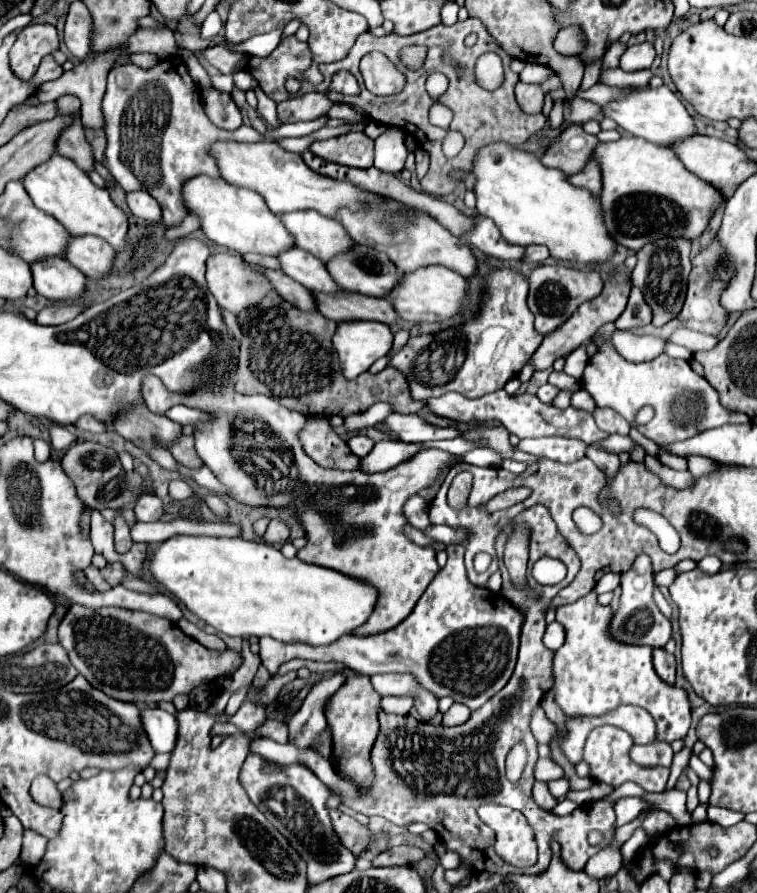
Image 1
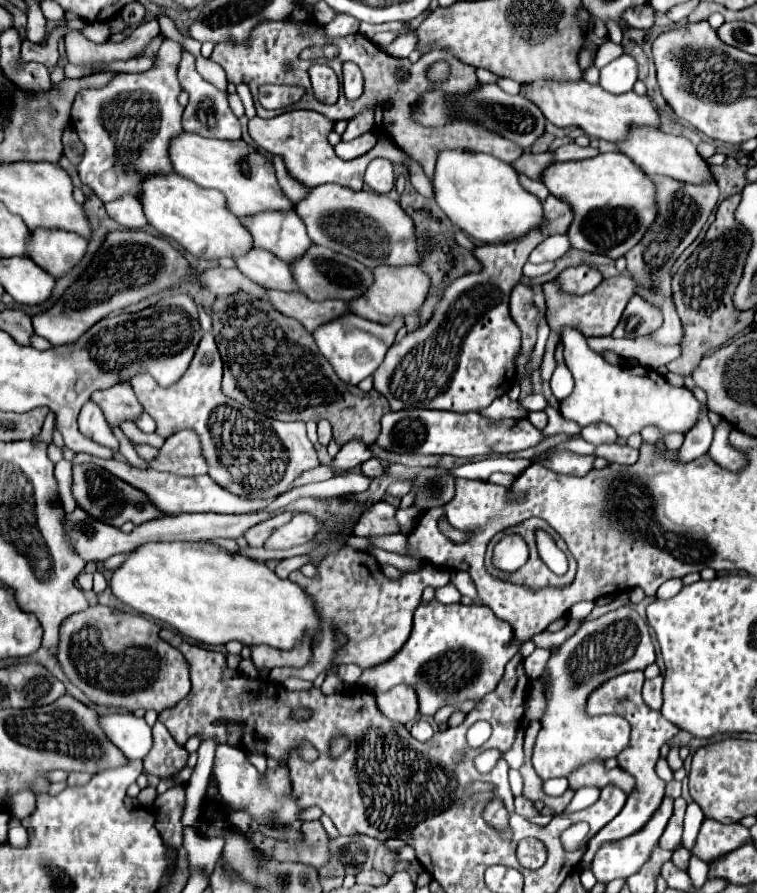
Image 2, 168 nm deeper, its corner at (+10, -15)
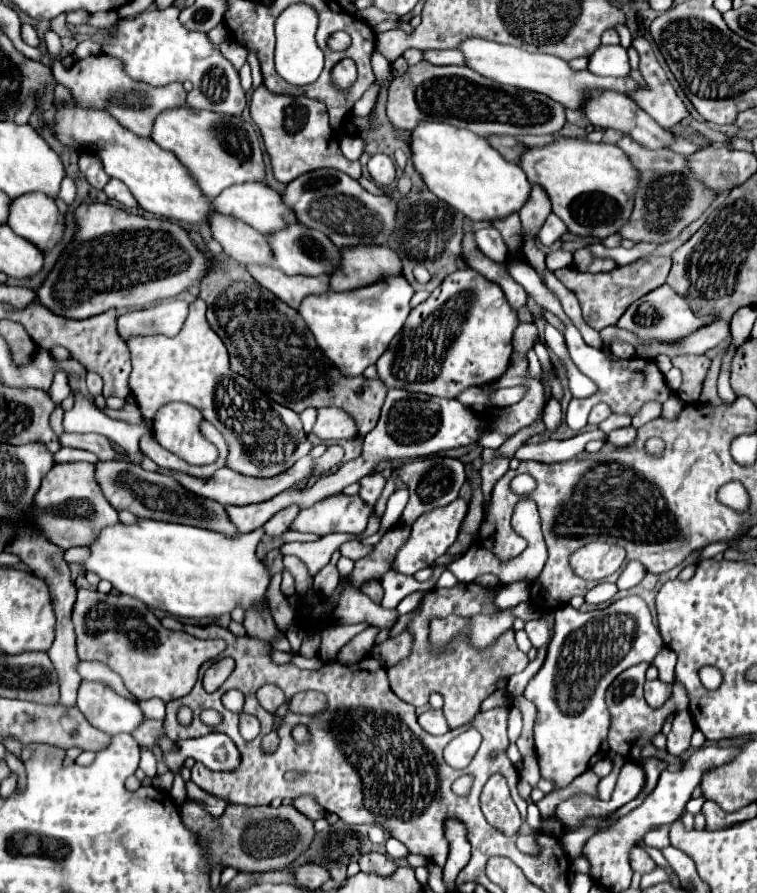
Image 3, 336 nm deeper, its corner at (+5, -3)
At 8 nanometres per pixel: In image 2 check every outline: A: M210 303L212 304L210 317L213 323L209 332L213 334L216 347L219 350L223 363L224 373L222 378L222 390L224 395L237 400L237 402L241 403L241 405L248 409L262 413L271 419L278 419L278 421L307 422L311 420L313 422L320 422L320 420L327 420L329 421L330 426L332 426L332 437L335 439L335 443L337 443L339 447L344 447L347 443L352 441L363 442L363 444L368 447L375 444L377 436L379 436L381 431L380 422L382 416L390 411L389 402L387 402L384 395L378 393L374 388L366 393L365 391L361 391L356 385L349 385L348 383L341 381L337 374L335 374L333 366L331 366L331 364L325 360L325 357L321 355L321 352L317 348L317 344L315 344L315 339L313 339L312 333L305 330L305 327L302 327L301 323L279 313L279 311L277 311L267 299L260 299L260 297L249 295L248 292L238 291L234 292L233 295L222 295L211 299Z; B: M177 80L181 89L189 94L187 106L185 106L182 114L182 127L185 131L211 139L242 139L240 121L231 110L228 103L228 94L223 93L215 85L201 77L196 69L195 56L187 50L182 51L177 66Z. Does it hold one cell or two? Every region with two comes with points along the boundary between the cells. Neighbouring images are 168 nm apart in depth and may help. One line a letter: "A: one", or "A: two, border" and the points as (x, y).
A: one
B: one

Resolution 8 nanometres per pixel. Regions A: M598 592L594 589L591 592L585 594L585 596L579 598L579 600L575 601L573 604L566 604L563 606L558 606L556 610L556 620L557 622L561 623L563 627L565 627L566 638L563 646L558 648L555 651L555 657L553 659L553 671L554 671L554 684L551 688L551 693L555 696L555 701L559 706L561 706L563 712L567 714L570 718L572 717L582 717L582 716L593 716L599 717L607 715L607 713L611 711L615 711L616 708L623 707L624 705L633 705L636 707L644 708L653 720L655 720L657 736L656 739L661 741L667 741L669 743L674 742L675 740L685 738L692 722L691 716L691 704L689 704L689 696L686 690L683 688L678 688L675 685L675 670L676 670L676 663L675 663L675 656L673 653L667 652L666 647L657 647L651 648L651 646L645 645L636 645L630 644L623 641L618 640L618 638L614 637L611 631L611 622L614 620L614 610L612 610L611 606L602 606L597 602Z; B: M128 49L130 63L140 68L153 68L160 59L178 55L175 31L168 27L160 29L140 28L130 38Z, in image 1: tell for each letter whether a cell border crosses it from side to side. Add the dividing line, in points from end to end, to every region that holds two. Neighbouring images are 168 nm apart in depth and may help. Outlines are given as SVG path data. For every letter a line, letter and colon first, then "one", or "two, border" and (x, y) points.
A: two, border (654, 649), (651, 652), (654, 671), (664, 681), (674, 685)
B: two, border (131, 54), (133, 52), (150, 52), (160, 58)

